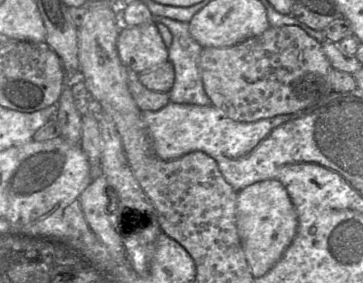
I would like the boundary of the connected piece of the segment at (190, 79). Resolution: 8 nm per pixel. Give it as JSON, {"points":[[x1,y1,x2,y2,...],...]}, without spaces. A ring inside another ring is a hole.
{"points":[[154,17,154,22,161,22,172,34,168,60,174,67,175,80,168,93,170,102,199,106,211,105,204,90,199,69,203,47,191,36,189,23,168,17]]}

